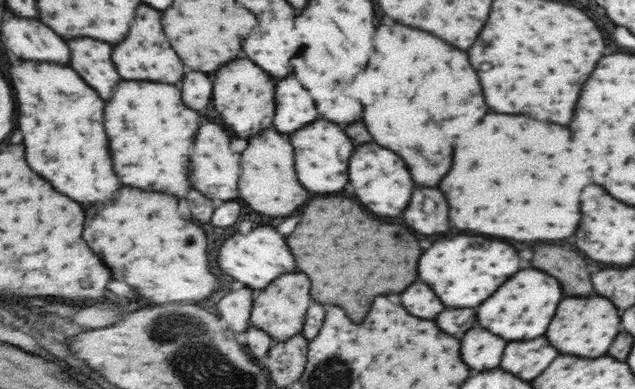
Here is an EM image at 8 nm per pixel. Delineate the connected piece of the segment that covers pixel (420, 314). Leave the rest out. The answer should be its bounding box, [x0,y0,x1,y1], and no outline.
[401,282,443,320]

